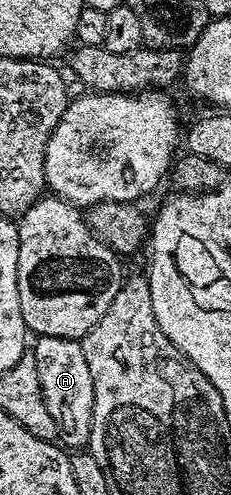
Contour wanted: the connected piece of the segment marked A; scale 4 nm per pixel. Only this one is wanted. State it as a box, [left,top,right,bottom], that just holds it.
[31,335,93,448]

